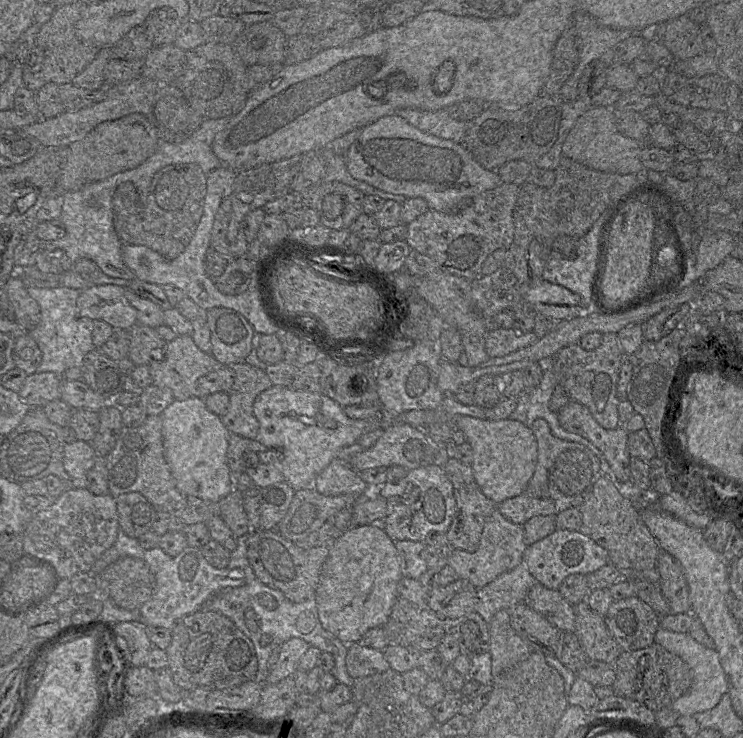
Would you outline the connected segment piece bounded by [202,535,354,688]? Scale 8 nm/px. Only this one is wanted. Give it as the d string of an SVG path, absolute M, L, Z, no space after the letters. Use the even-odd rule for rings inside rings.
M248 535L238 537L238 545L231 552L231 559L227 566L229 569L241 570L244 573L245 584L240 587L227 587L217 591L205 602L202 609L215 611L228 617L252 641L258 660L258 678L262 679L263 683L265 683L265 677L269 673L268 660L273 649L290 638L301 638L310 646L314 646L322 652L331 653L335 660L331 672L336 681L352 688L354 679L346 669L348 645L323 628L319 620L315 598L295 603L288 600L282 592L260 582L255 577L247 559L247 539ZM248 609L254 610L260 617L261 627L257 632L252 631L245 621L245 612Z

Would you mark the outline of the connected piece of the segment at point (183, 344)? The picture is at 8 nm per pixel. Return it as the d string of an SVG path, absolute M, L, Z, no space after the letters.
M179 335L176 339L168 342L165 352L160 360L153 362L150 374L153 385L169 390L175 400L185 400L194 396L194 385L206 374L219 369L221 365L211 353L200 350L191 336Z

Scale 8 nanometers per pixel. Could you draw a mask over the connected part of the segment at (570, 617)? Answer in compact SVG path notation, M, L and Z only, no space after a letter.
M535 582L527 592L524 603L561 632L574 632L574 605L566 601L558 590Z

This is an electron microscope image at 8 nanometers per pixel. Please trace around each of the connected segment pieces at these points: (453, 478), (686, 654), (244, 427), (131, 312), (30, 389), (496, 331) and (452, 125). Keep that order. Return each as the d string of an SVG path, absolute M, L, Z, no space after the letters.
M444 458L438 461L453 485L456 500L455 514L452 523L446 532L447 539L455 549L468 552L475 551L480 543L484 524L488 517L498 509L492 500L487 498L477 485L471 465L465 465L456 458Z
M659 627L655 634L655 643L679 656L692 670L691 687L671 705L673 711L681 715L692 716L715 707L727 692L727 678L720 664L717 651L698 643L688 632L673 632L662 627Z
M246 362L229 367L234 370L235 382L229 392L230 406L227 413L222 416L222 422L231 434L248 440L256 439L259 431L259 422L254 415L254 402L260 393L269 389L273 384L265 370Z
M91 285L77 298L81 316L101 320L114 329L131 330L137 325L136 309L125 297L125 288L117 285Z
M53 372L28 375L18 395L31 408L43 408L60 399L62 382L63 376Z
M496 327L485 338L485 351L490 358L503 357L535 343L539 338L531 332Z
M407 108L400 109L394 115L406 120L422 132L456 143L462 143L468 127L467 122L455 120L446 109L423 111Z

